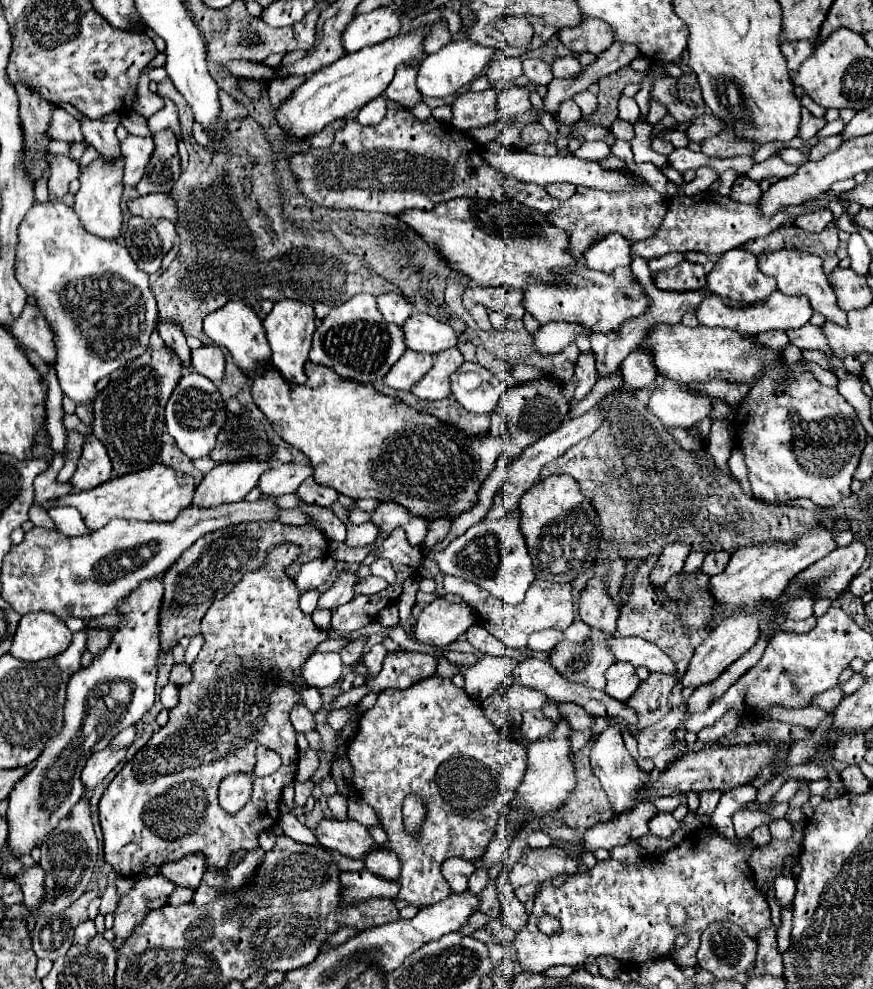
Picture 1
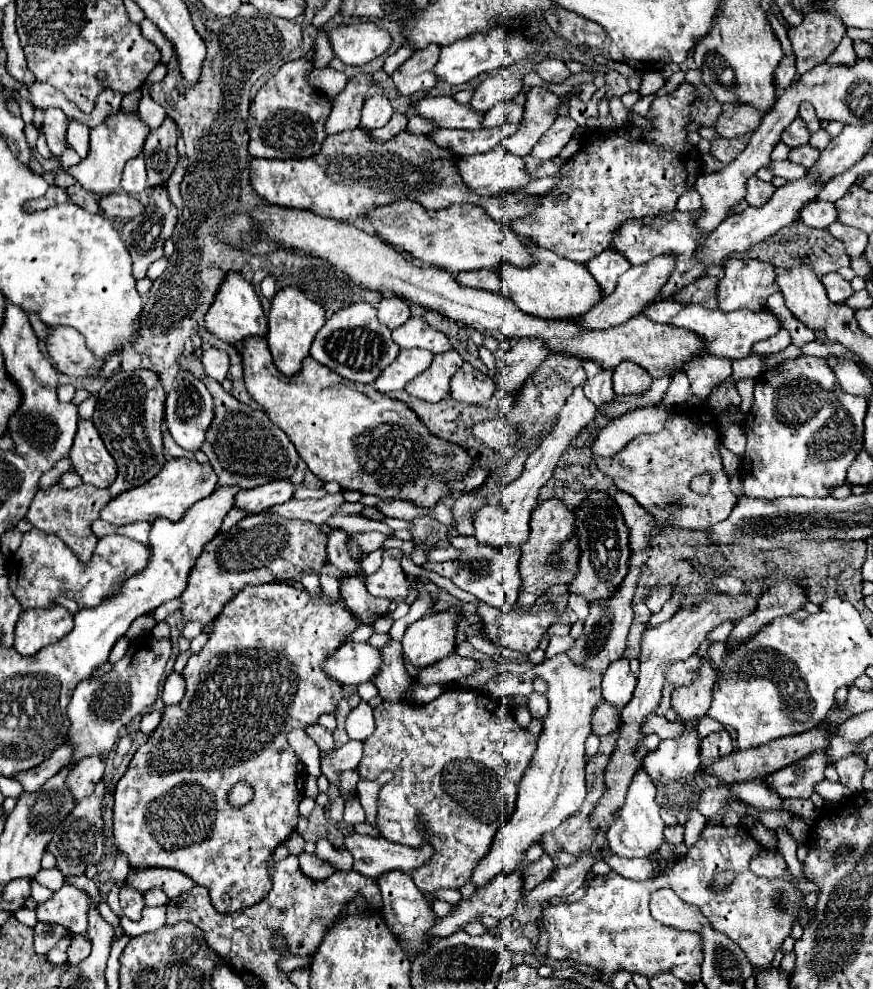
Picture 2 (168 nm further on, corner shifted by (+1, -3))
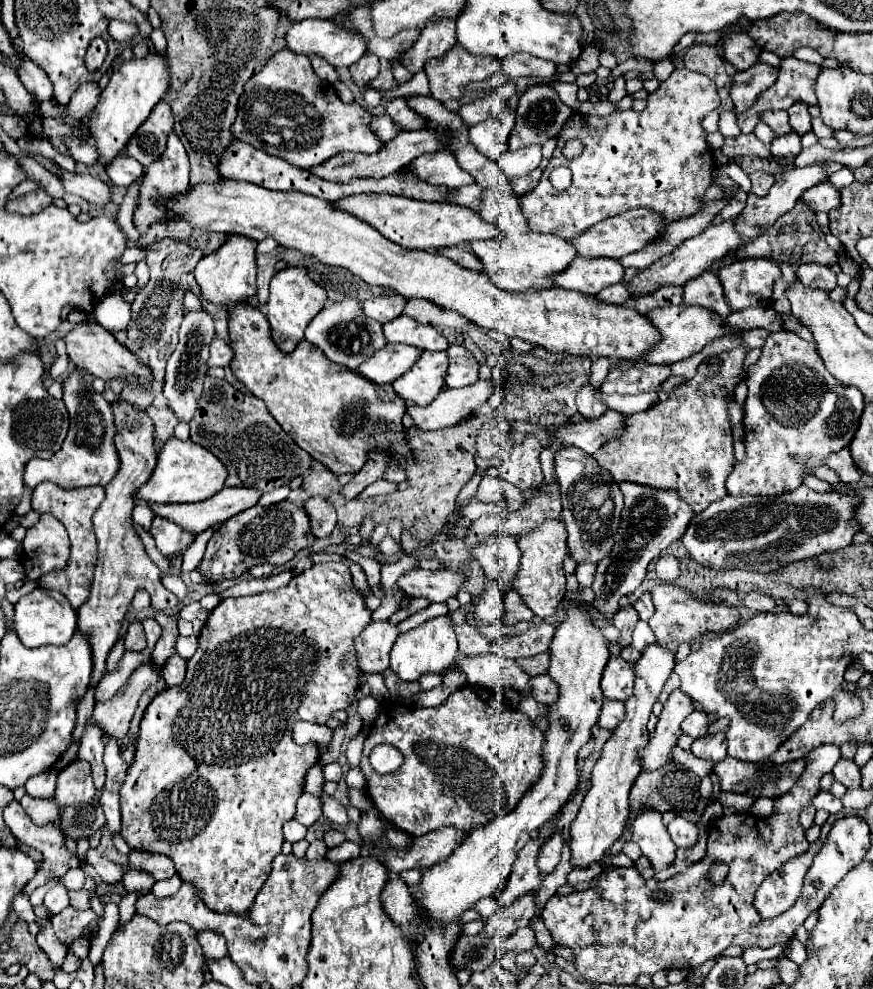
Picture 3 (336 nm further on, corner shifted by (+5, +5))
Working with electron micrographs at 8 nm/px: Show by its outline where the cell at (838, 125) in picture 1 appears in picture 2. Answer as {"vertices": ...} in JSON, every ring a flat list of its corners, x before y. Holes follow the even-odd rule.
{"vertices":[[820,129,820,131,816,131,812,137,810,137,810,145,814,147,814,149,824,149,826,145,830,143,830,135,826,133,826,129]]}

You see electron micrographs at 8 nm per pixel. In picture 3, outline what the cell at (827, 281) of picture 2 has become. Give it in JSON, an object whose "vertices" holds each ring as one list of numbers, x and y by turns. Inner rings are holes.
{"vertices":[[800,265,796,275,810,287,818,287,824,291,832,291,836,287,836,273,826,265]]}

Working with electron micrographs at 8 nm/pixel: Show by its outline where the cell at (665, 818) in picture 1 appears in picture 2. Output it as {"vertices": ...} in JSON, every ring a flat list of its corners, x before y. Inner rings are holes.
{"vertices":[[684,825,666,827,664,837,666,837,666,843,672,843,672,845,680,845,680,843,684,843]]}

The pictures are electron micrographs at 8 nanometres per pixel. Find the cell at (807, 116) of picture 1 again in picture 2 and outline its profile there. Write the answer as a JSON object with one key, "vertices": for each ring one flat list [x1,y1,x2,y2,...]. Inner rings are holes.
{"vertices":[[796,117,790,127,784,129,782,133,782,141,788,145,788,147,798,147,798,145,806,145,810,139,810,133,806,131,806,125,802,123,800,117]]}

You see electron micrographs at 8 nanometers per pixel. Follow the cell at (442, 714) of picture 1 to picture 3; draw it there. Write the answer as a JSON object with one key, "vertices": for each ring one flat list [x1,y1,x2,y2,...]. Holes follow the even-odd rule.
{"vertices":[[466,685,454,691,438,707,410,709,404,705,384,705,364,741,360,771,366,777,366,791,374,801,374,807,386,821,410,837,418,837,440,827,466,827,466,833,470,833,494,817,510,813,518,805,526,789,542,771,542,743,542,731,532,719,528,719,528,715,516,709,502,691,486,691,482,687],[380,743,388,743,404,755,398,771,380,775,370,767,368,755]]}

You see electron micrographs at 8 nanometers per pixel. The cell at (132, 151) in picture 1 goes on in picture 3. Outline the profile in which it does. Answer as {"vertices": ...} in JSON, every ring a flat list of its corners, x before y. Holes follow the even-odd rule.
{"vertices":[[124,155,124,157,116,157,110,163,110,167,106,167,106,173,114,185,130,187,138,177,144,175,144,167,136,159]]}

